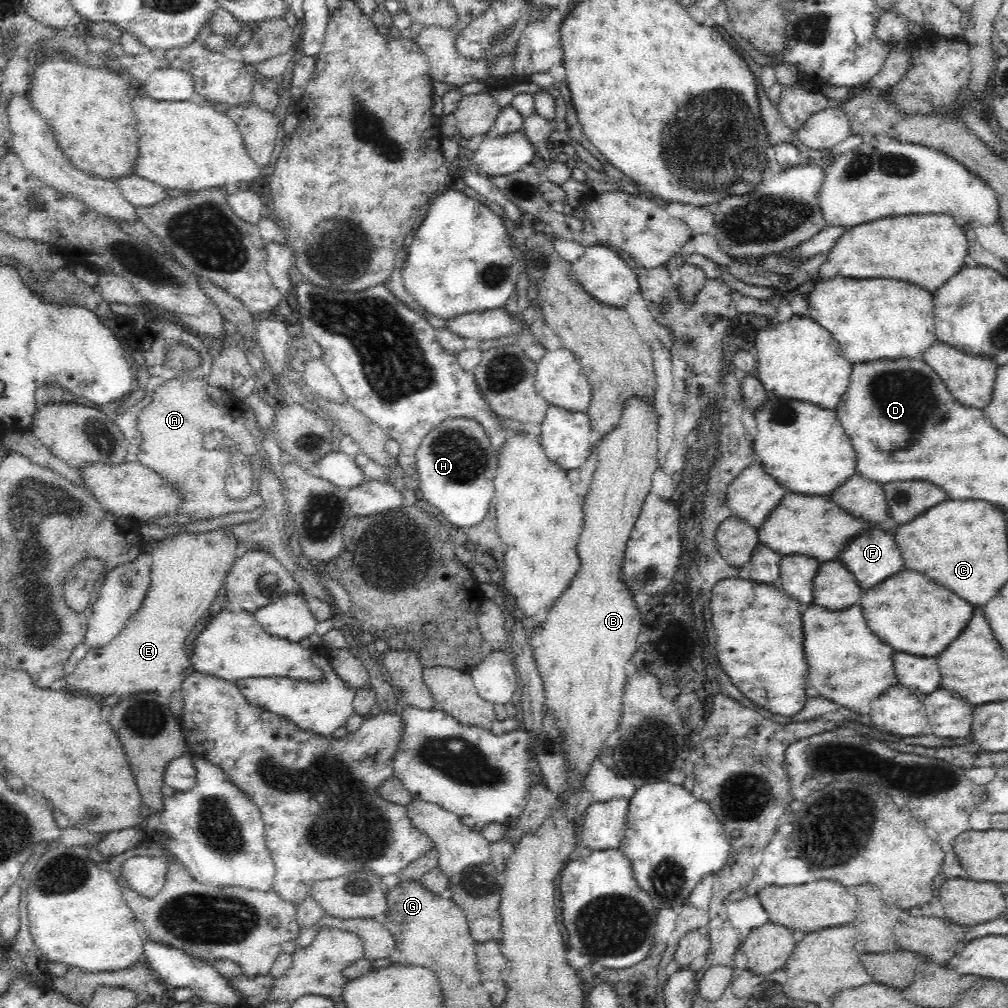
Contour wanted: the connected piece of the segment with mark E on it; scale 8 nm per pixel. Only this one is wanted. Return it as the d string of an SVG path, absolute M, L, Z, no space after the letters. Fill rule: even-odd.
M226 528L199 534L179 533L162 539L153 550L151 584L142 608L106 646L90 649L60 685L75 693L87 690L87 695L100 700L112 694L158 693L169 700L172 714L179 719L183 706L181 684L194 671L184 642L224 586L239 545L242 544Z

